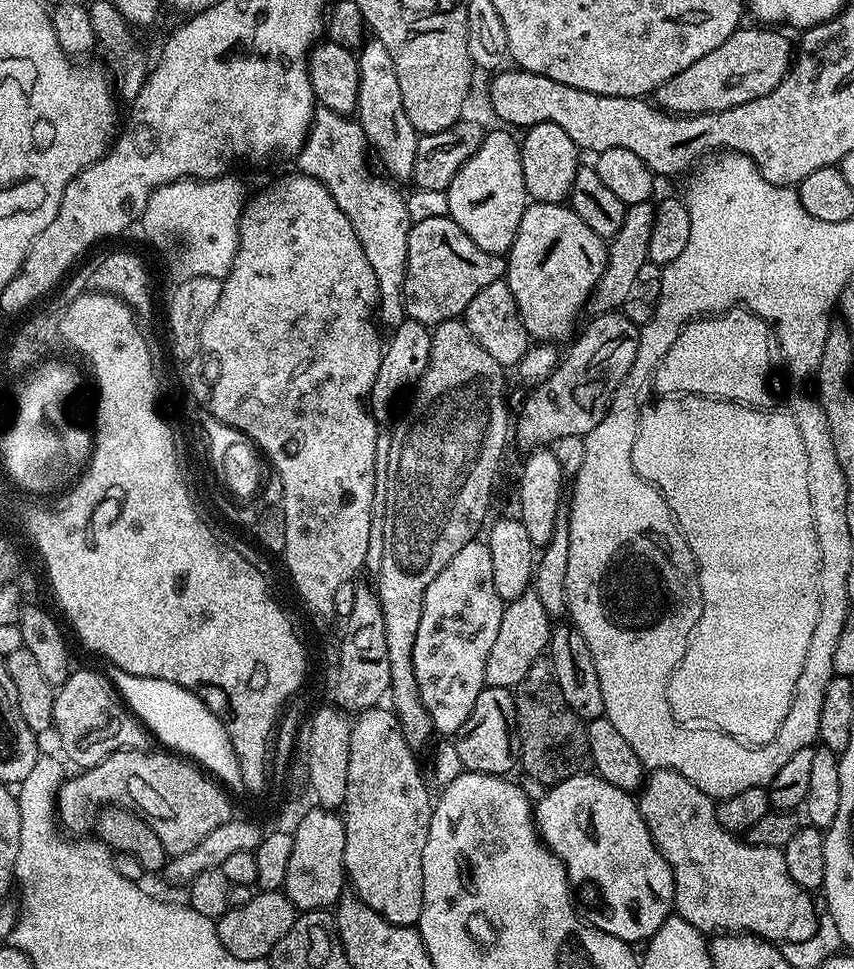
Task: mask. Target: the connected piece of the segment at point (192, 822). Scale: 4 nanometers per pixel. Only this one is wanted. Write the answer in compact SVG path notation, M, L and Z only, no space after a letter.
M129 748L126 752L115 752L93 768L77 771L77 776L69 775L56 796L59 827L73 837L83 837L93 831L101 806L119 806L143 816L154 834L158 834L158 842L162 842L169 857L186 854L186 850L194 850L194 846L198 846L198 842L202 842L206 834L210 834L210 830L222 826L222 822L226 822L233 815L232 808L228 805L229 793L215 779L205 775L195 763L164 750L152 751Z

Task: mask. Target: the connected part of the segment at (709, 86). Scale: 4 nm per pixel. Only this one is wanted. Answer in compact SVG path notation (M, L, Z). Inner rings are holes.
M756 27L760 28L736 28L734 34L730 34L730 38L722 46L718 46L718 50L712 50L705 57L698 58L698 62L686 66L682 74L674 74L670 82L662 82L662 86L658 86L654 93L655 107L678 116L701 116L707 112L730 110L734 106L742 106L742 102L754 102L754 98L770 94L774 86L778 86L778 82L782 82L782 78L786 78L786 74L792 68L794 44L780 33L783 31L775 27Z

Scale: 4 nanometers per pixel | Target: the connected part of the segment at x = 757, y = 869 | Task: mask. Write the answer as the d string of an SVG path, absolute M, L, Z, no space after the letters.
M657 768L649 771L644 781L643 788L639 789L638 803L640 805L640 813L646 822L646 826L650 830L650 834L654 838L654 842L658 846L662 858L666 858L666 862L672 871L674 890L676 891L676 899L674 901L675 915L686 918L686 922L690 922L690 926L694 926L698 931L705 934L712 934L715 932L720 934L751 934L773 942L785 940L788 944L804 944L815 934L816 904L812 901L813 897L808 891L802 886L798 886L798 882L794 882L794 878L790 878L790 874L786 870L783 851L779 848L754 846L748 843L747 839L726 831L726 829L716 821L716 801L713 800L712 797L702 794L702 790L698 790L698 786L686 782L686 778L682 778L682 774L671 772L665 768Z

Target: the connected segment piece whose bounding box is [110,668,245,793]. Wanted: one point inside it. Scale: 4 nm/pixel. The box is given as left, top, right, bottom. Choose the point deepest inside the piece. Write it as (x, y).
(177, 717)

